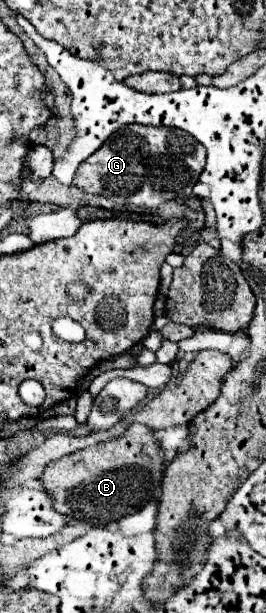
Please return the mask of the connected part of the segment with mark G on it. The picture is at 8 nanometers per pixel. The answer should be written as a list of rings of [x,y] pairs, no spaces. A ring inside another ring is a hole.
[[[124,125],[124,129],[118,129],[96,153],[80,163],[72,185],[84,193],[102,195],[118,205],[136,205],[146,209],[156,209],[170,199],[190,195],[206,165],[206,149],[192,135],[184,135],[180,129],[176,131],[184,143],[172,147],[172,143],[166,143],[170,133],[174,133],[172,127]]]

